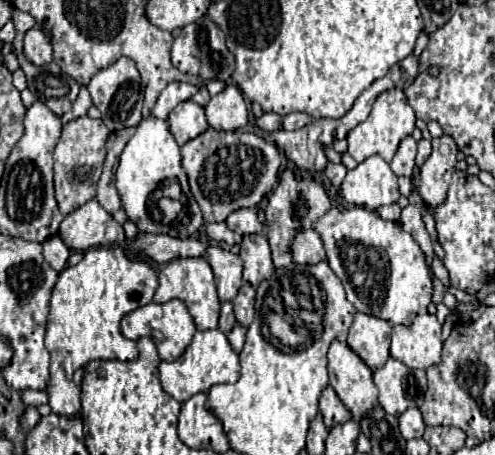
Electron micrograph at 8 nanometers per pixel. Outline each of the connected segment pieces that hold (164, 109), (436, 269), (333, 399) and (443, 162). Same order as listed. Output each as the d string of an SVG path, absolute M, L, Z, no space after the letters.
M170 82L170 84L162 90L162 94L158 96L158 100L156 100L154 108L152 108L152 116L166 120L168 114L170 114L170 110L172 110L178 102L184 102L184 100L192 98L192 96L196 94L196 90L198 90L198 88L192 86L192 84Z
M436 255L434 256L431 268L435 276L440 279L445 287L451 286L448 271L445 268L443 261L440 260Z
M326 386L320 396L320 414L324 416L324 424L328 428L352 418L348 408L342 404L342 400L338 398L338 394L334 392L332 386Z
M442 134L440 138L432 138L432 154L424 162L418 180L418 192L428 210L434 210L446 200L446 192L456 164L456 154L458 146L450 136Z

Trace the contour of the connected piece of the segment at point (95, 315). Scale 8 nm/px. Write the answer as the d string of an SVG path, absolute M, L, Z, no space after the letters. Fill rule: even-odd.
M120 246L90 248L76 266L60 272L46 322L46 348L50 352L46 394L52 412L81 416L81 389L72 376L90 360L134 360L138 356L136 342L122 336L120 320L124 314L150 304L156 288L156 270L142 258L130 258Z

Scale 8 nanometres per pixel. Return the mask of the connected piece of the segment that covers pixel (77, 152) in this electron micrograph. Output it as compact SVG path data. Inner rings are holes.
M88 116L72 120L62 128L60 142L54 150L54 188L60 212L64 216L96 196L96 182L106 158L108 134L110 130L102 124L102 120L92 120Z

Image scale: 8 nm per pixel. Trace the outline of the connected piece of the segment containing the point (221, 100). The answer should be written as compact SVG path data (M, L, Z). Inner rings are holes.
M226 84L226 88L212 96L206 104L206 120L214 130L238 130L248 122L248 106L236 84Z

